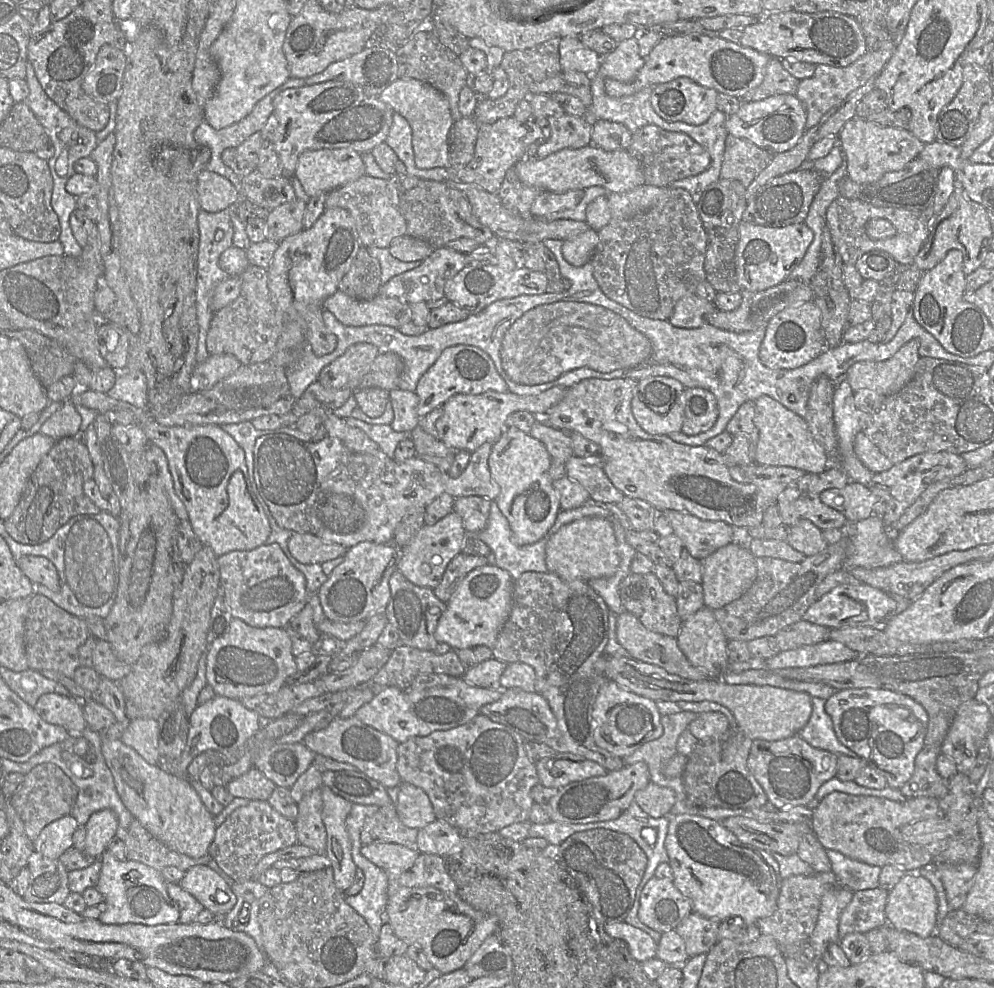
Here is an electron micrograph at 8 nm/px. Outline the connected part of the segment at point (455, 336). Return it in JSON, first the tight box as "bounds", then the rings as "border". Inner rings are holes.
{"bounds":[286,284,921,446],"border":[[[572,284],[570,289],[557,294],[520,295],[501,299],[493,302],[479,313],[470,314],[463,321],[448,323],[435,329],[427,329],[423,334],[417,336],[404,335],[398,329],[385,325],[346,326],[331,312],[324,309],[322,312],[323,322],[326,328],[337,337],[337,346],[330,354],[316,356],[307,343],[304,345],[294,362],[286,369],[290,397],[295,401],[299,399],[306,388],[317,381],[325,366],[343,355],[348,347],[356,343],[373,344],[378,348],[379,353],[397,354],[404,362],[404,370],[400,376],[398,388],[411,392],[416,392],[420,378],[446,348],[455,345],[471,345],[480,348],[490,356],[497,372],[505,381],[508,391],[518,395],[531,395],[531,391],[538,390],[538,385],[551,382],[581,368],[591,368],[602,373],[617,369],[639,369],[639,372],[644,373],[643,379],[665,376],[678,380],[685,388],[698,387],[708,390],[716,397],[719,408],[719,416],[715,425],[710,430],[696,436],[687,436],[682,431],[667,435],[680,444],[704,446],[710,439],[726,431],[727,424],[743,403],[756,401],[764,395],[773,398],[805,419],[810,388],[818,377],[826,376],[834,381],[838,378],[837,375],[840,376],[847,372],[856,362],[887,360],[911,339],[920,339],[919,333],[921,333],[921,325],[916,321],[912,307],[894,338],[888,343],[872,343],[867,339],[857,343],[843,341],[836,347],[827,347],[817,358],[801,367],[769,369],[759,359],[759,350],[766,327],[743,333],[725,331],[709,324],[700,328],[678,328],[671,325],[668,320],[654,320],[638,315],[609,299],[602,291],[599,301],[603,305],[600,306],[585,301],[585,298],[579,300],[579,297],[580,295],[576,294],[575,284]]]}

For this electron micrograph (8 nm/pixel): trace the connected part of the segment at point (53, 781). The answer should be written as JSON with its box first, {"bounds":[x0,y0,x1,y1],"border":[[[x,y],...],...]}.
{"bounds":[9,763,78,842],"border":[[[43,763],[24,775],[23,782],[9,800],[23,821],[27,837],[33,842],[48,824],[71,813],[77,797],[78,788],[69,777],[57,765]]]}

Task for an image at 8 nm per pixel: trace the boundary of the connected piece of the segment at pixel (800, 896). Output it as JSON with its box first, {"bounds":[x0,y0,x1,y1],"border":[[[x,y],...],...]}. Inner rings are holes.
{"bounds":[757,871,837,950],"border":[[[832,871],[815,873],[811,876],[795,875],[783,879],[776,911],[757,922],[761,934],[775,939],[781,950],[798,942],[808,941],[818,920],[821,898],[836,884],[837,879]]]}

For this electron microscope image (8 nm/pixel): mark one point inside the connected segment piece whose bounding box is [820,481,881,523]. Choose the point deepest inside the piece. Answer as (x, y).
(855, 501)

